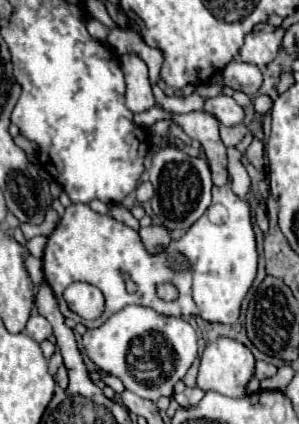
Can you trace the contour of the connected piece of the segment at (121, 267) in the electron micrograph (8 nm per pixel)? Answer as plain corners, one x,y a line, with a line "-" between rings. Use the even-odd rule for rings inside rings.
231,180
225,186
213,186
213,202
207,212
181,236
177,242
171,242
161,254
151,256
141,246
139,234
117,222
111,216
93,212
87,204
71,204
59,226
47,238
43,254
43,274
51,286
61,314
73,318
87,328
101,326
109,314
115,314
127,304
149,306
159,314
169,316
201,316
207,322
235,324
239,318
241,302
251,288
257,274
257,248
255,232
251,224
251,206
245,198
239,198
231,190
-
127,272
137,284
137,290
129,294
125,290
125,280
121,274
-
73,282
89,282
97,286
105,296
103,316
97,320
83,320
63,300
63,290
-
159,282
175,282
181,296
175,302
165,302
157,298
155,286

